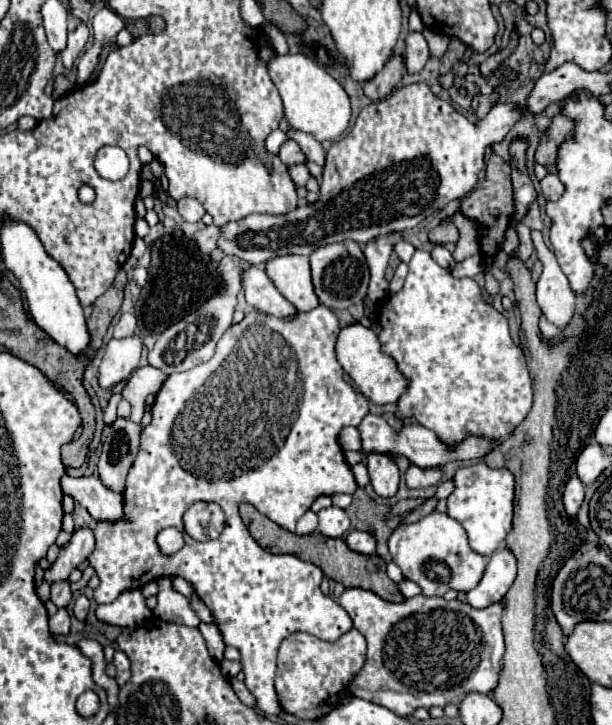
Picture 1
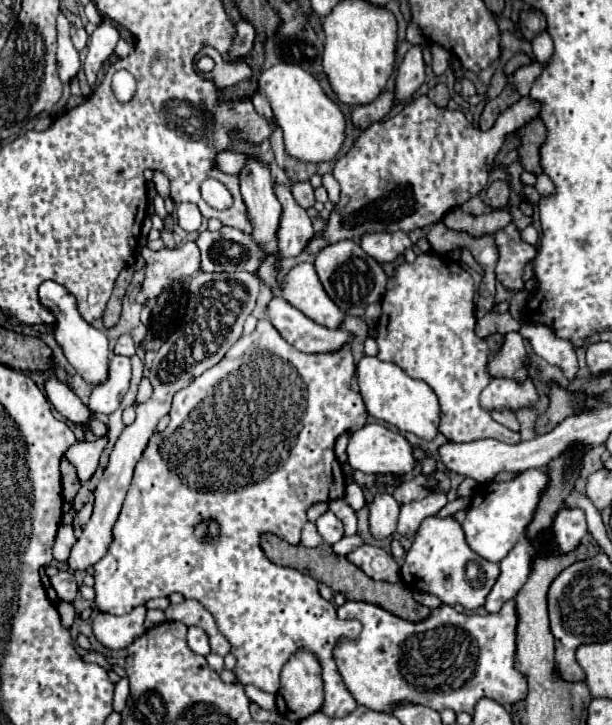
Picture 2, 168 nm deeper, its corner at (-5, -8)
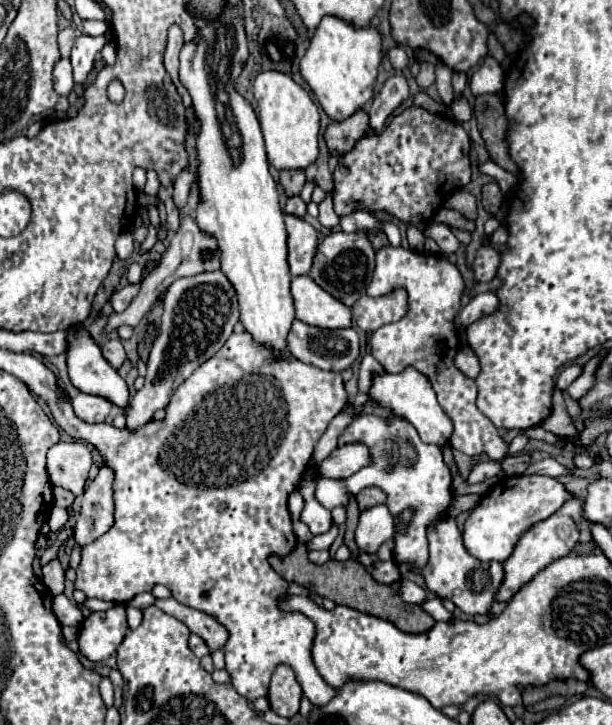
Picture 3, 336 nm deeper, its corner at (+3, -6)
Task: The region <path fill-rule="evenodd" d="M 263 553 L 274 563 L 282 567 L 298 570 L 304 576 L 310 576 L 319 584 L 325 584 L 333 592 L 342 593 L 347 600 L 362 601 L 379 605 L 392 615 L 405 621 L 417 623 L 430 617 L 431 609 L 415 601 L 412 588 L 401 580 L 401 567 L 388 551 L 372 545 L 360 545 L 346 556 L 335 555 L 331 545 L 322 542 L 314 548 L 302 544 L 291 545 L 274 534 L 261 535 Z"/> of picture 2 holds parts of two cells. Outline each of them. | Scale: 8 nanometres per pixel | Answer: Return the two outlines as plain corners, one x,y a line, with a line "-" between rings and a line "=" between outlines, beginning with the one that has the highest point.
263,534
260,546
266,557
275,565
298,570
304,576
316,579
319,584
328,585
333,592
342,593
347,600
379,605
392,615
413,623
424,621
431,615
431,609
415,601
412,588
403,583
403,580
400,580
399,583
388,583
387,581
371,579
362,569
350,563
345,556
335,555
328,543
322,542
318,547
308,548
302,544
286,543
274,534
=
363,544
345,557
371,579
388,583
399,583
401,580
401,567
395,557
380,547

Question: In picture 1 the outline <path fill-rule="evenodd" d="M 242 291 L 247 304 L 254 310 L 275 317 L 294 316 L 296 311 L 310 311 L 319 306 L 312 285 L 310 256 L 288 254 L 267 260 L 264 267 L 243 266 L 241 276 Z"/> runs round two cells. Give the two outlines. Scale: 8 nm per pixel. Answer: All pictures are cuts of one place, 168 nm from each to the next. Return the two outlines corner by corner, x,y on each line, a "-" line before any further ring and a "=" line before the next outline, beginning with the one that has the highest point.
288,254
267,260
264,271
275,288
296,311
310,311
319,306
312,285
310,256
=
243,266
241,284
246,302
254,310
281,318
294,316
296,307
277,291
264,268

